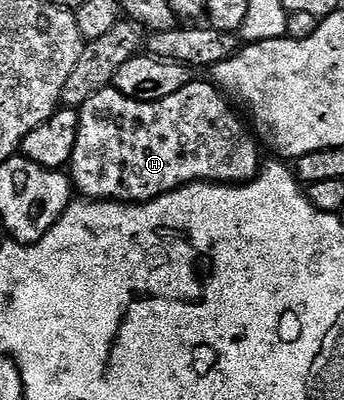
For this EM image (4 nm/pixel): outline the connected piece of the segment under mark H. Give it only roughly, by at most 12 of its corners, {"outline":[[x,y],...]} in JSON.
{"outline":[[210,82],[112,86],[78,114],[69,175],[148,204],[245,184],[260,141]]}

